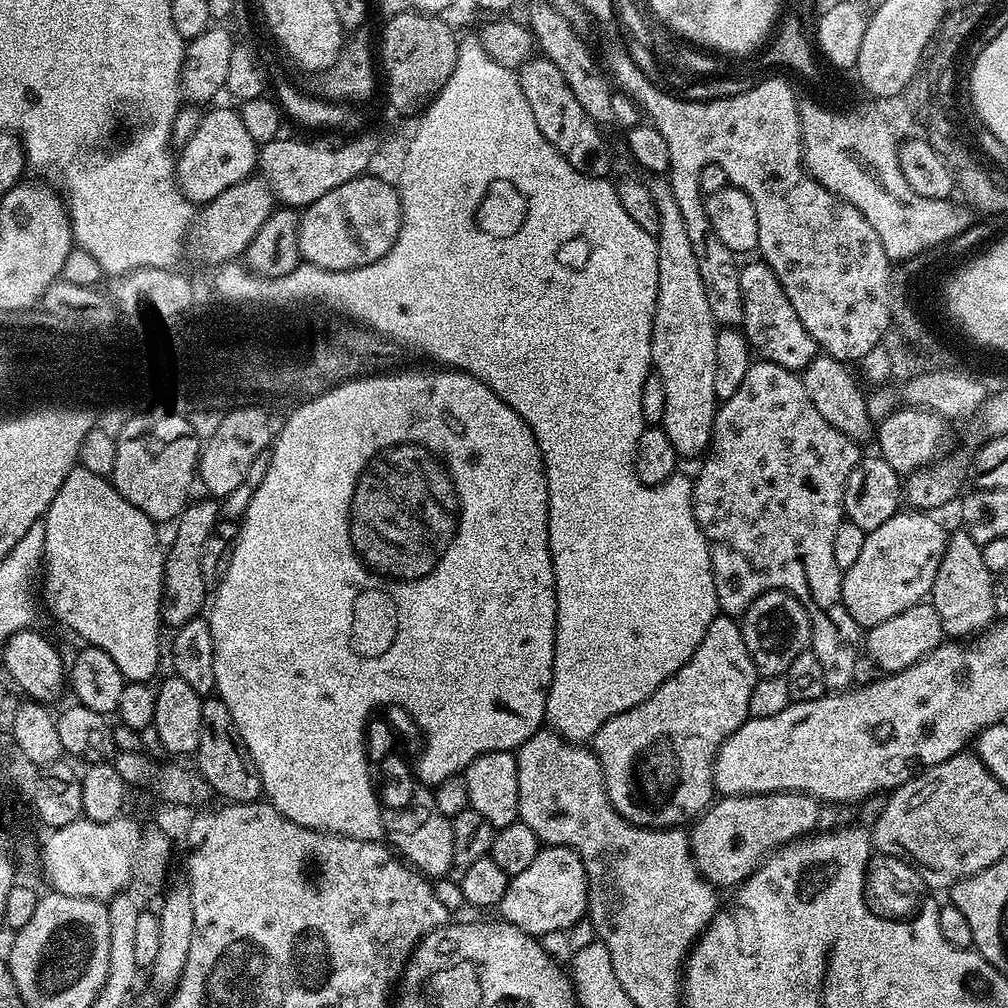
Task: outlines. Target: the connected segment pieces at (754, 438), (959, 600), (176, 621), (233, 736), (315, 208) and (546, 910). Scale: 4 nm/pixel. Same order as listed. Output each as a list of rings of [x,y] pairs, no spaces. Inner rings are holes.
[[[757,359],[750,366],[750,370],[746,370],[746,378],[742,378],[742,386],[738,386],[738,391],[717,407],[716,417],[712,423],[712,442],[703,457],[705,460],[700,468],[700,477],[698,475],[695,477],[692,486],[692,509],[702,534],[708,540],[719,611],[725,616],[740,618],[762,593],[769,592],[771,588],[782,588],[794,594],[798,602],[802,602],[802,606],[810,614],[812,623],[810,651],[818,658],[818,666],[822,666],[822,678],[828,692],[845,692],[846,689],[853,687],[857,683],[856,663],[859,662],[860,656],[862,660],[862,628],[856,624],[854,618],[850,616],[850,611],[846,610],[846,606],[843,605],[842,570],[838,562],[834,562],[834,530],[838,530],[841,520],[845,519],[846,478],[850,478],[850,470],[854,470],[854,466],[862,458],[862,452],[856,448],[859,448],[857,441],[842,434],[842,430],[830,426],[830,422],[826,422],[822,414],[818,414],[818,409],[814,407],[814,402],[810,402],[809,396],[806,395],[806,386],[802,386],[797,373],[786,370],[769,360]]]
[[[963,530],[952,532],[945,542],[945,553],[930,593],[930,602],[934,610],[938,610],[945,637],[971,638],[997,619],[996,584],[992,580],[995,580],[993,573],[988,571],[986,562],[982,562],[982,545]]]
[[[193,499],[185,504],[184,511],[174,524],[176,533],[172,536],[172,545],[167,545],[166,548],[164,592],[160,595],[160,619],[167,627],[169,624],[169,629],[172,630],[197,619],[206,608],[206,589],[202,578],[202,546],[206,546],[210,530],[214,530],[214,526],[222,519],[222,508],[215,499],[203,499]]]
[[[213,694],[201,699],[202,730],[198,734],[198,746],[194,753],[194,761],[200,769],[199,775],[209,789],[212,788],[224,802],[233,804],[250,804],[261,799],[264,787],[260,781],[258,770],[234,726],[234,718],[230,718],[230,710],[226,710],[226,702]]]
[[[365,174],[330,190],[330,194],[322,194],[318,202],[308,205],[300,212],[298,226],[298,250],[300,259],[305,264],[313,264],[326,270],[354,270],[362,266],[370,266],[378,258],[382,258],[394,246],[400,229],[400,194],[384,180],[373,174]]]
[[[541,847],[530,866],[511,877],[498,906],[501,919],[534,937],[569,929],[585,917],[588,906],[588,876],[580,855],[572,848]]]

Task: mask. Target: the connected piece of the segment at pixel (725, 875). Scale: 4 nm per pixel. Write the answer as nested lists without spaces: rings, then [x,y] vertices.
[[[762,792],[717,799],[696,817],[690,828],[696,868],[717,889],[735,889],[773,850],[815,833],[819,807],[816,797],[807,792]]]

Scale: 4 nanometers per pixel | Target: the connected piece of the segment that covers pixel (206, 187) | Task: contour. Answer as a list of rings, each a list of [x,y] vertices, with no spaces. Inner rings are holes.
[[[216,108],[213,112],[205,111],[200,118],[200,125],[194,130],[194,134],[179,149],[176,156],[176,183],[180,185],[182,194],[193,205],[203,206],[208,201],[218,198],[222,190],[234,186],[238,182],[249,179],[258,168],[258,145],[250,133],[246,131],[239,111],[233,108]]]

